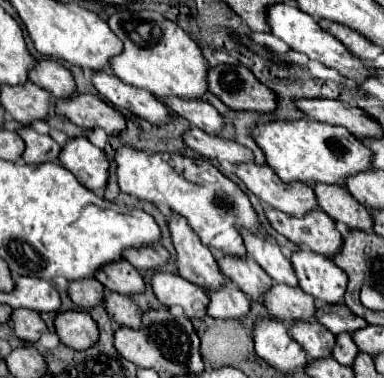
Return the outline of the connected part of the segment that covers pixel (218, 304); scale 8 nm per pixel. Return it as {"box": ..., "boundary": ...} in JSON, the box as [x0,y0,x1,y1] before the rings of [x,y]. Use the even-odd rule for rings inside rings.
{"box":[207,283,251,319],"boundary":[[[227,283],[227,287],[217,293],[207,291],[207,295],[211,299],[207,313],[215,319],[239,319],[245,317],[251,309],[247,295],[243,295],[241,289],[237,289],[237,285],[233,283]]]}

